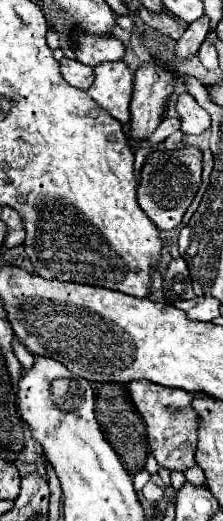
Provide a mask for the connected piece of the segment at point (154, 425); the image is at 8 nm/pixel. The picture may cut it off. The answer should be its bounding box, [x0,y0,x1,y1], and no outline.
[129,380,197,472]

